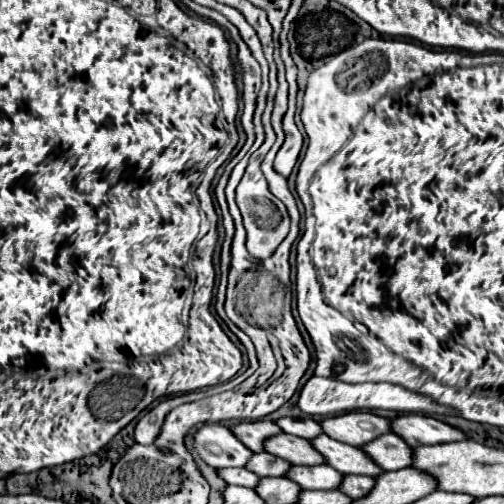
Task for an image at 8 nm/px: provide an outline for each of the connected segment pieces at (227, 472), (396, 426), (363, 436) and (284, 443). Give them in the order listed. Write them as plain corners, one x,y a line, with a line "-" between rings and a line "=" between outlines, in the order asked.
235,467
219,469
219,477
223,477
229,485
241,485
241,487
249,487
249,489
255,489
261,479
259,475
251,473
249,469
235,469
=
401,415
393,419
393,431
401,435
411,447
421,447
421,445
435,445
435,443
451,443
455,439
467,439
467,435
451,427
435,417
429,415
=
353,411
347,415
329,417
321,421
321,427
331,439
343,441
353,447
363,447
365,443
371,443
377,437
391,433
391,419
379,417
375,413
=
287,433
267,439
265,451
281,459
287,459
293,465
323,465
325,463
323,455
319,455
319,451
307,439
287,435

